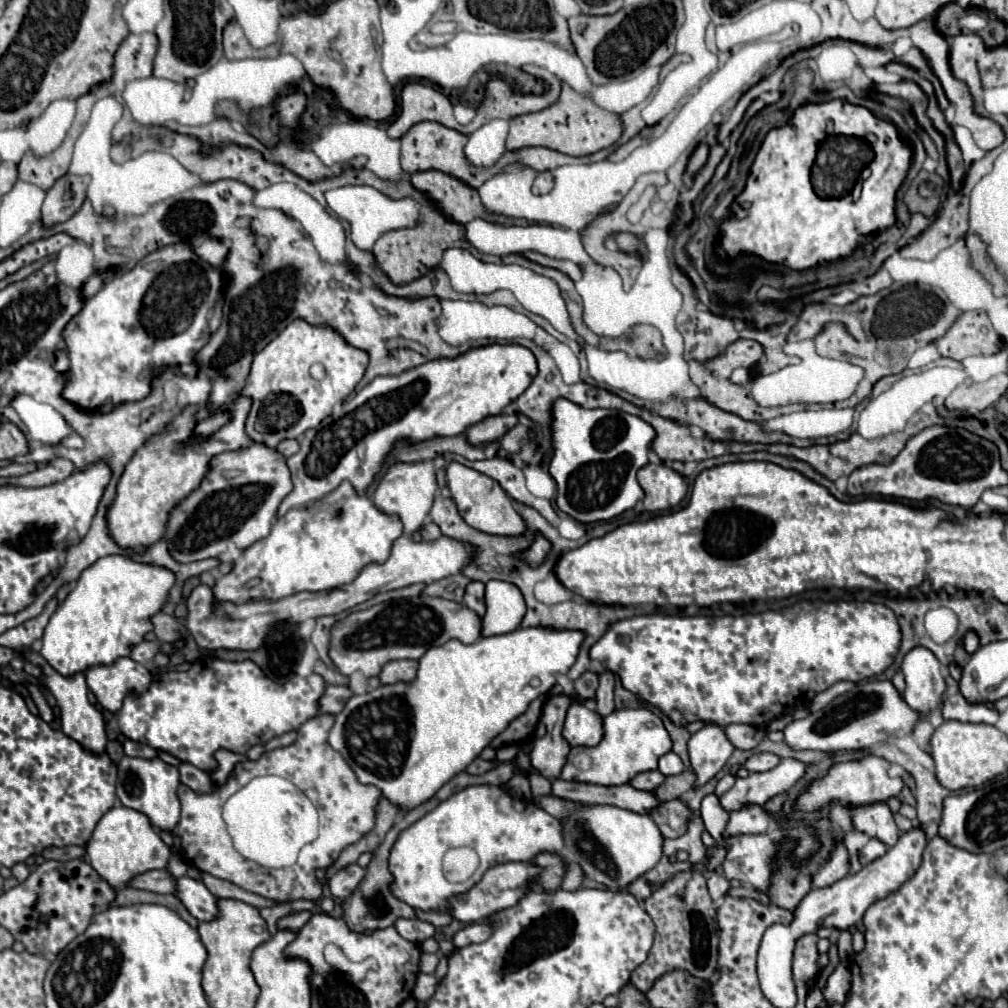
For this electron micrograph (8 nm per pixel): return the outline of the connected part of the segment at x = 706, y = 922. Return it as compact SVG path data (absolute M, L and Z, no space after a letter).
M685 870L669 878L661 888L657 888L647 900L645 910L653 918L657 926L655 942L649 952L645 964L641 964L633 976L631 984L645 994L655 980L673 970L685 970L687 974L709 982L717 972L717 946L719 946L719 930L717 930L717 910L707 892L705 878L697 870Z

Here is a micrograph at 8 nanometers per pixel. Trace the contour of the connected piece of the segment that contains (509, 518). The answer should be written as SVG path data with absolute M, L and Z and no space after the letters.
M451 462L447 468L447 488L459 508L461 518L469 526L483 530L487 534L511 534L511 536L523 534L523 530L525 530L523 518L513 508L513 502L507 496L507 492L493 478L489 478L477 470L471 470L459 462Z

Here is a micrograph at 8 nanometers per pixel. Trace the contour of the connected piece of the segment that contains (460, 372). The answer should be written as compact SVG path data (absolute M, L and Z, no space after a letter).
M489 344L471 348L455 358L435 358L397 376L377 376L327 416L321 426L301 436L301 450L287 458L295 488L281 502L277 516L283 516L293 506L305 506L323 498L343 480L349 480L357 492L365 492L395 440L407 438L419 442L433 436L463 434L467 426L501 414L527 390L535 374L537 360L529 348L519 344Z

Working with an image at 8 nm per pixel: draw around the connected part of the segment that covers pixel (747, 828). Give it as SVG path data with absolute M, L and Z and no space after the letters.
M747 804L747 806L741 806L739 810L731 812L731 820L723 834L725 836L759 834L759 832L767 832L769 824L771 824L771 816L765 812L763 806Z

